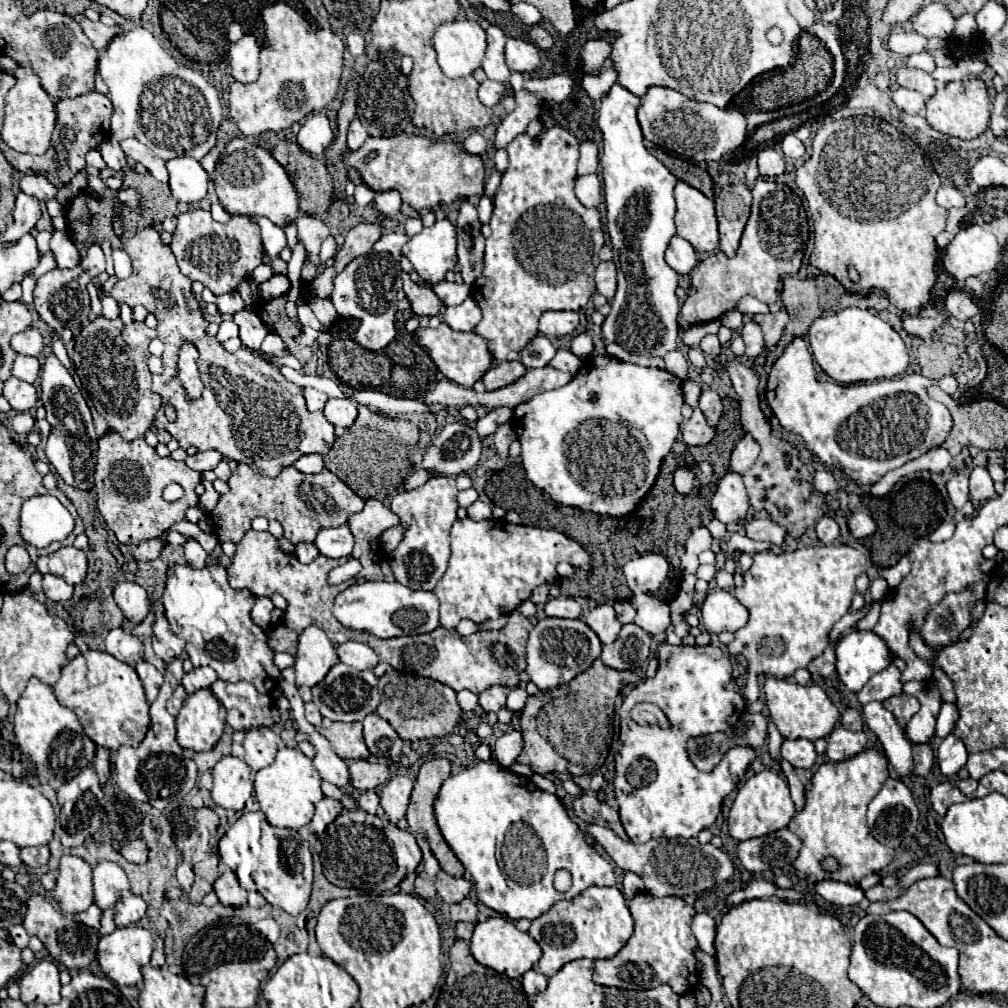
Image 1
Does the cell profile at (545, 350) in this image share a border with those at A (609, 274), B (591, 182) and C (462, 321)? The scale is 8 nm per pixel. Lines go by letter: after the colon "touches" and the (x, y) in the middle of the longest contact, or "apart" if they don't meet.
A: apart
B: apart
C: apart

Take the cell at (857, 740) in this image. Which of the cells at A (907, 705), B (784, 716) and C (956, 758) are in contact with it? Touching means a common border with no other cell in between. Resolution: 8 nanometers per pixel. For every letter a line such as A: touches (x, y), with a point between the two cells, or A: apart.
A: apart
B: touches (832, 730)
C: apart

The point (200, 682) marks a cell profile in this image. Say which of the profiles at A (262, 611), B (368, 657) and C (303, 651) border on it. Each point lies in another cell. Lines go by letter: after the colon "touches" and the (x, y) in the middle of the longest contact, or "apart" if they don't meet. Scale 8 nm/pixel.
A: apart
B: apart
C: apart

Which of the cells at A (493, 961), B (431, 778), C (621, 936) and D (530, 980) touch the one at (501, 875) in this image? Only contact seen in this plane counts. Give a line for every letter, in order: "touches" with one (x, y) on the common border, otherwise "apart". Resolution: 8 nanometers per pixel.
A: touches (507, 917)
B: touches (440, 828)
C: touches (572, 897)
D: apart

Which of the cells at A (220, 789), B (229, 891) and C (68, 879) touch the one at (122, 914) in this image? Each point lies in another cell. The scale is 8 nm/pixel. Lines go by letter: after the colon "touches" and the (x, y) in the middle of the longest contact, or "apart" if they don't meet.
A: apart
B: apart
C: apart

